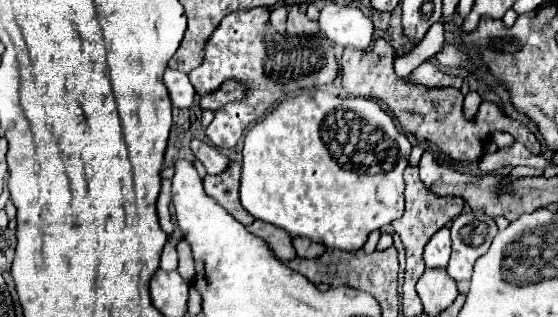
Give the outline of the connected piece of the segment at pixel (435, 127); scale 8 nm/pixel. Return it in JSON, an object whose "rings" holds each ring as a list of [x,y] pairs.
{"rings":[[[377,39],[373,49],[369,51],[345,47],[341,59],[343,89],[359,97],[371,97],[381,103],[387,103],[387,107],[395,113],[397,121],[407,133],[435,143],[443,153],[447,153],[451,159],[457,161],[479,161],[483,155],[483,139],[487,141],[491,131],[507,131],[515,137],[515,141],[523,143],[531,153],[539,153],[537,137],[521,121],[509,119],[495,103],[483,101],[475,121],[467,121],[461,113],[461,91],[425,89],[421,85],[407,85],[403,79],[395,75],[393,61],[395,61],[395,51],[383,39]]]}

